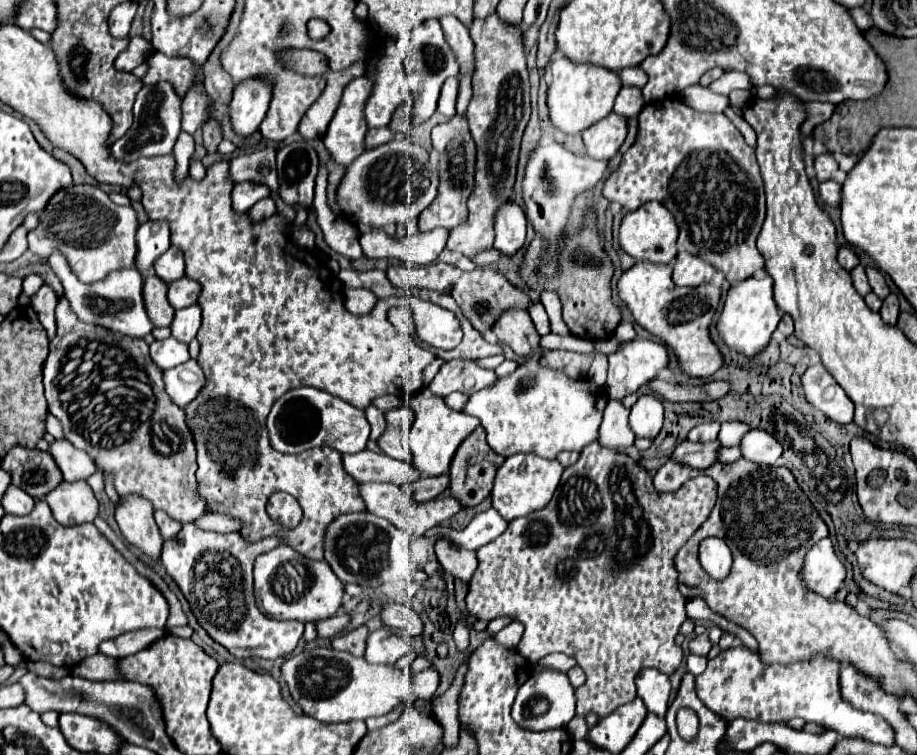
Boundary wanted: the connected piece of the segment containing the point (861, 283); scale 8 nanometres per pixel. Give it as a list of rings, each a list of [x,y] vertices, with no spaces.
[[[862,265],[854,267],[854,269],[850,271],[850,275],[852,275],[852,283],[854,283],[856,291],[858,291],[862,297],[872,291],[870,285],[868,285],[868,279],[866,279],[866,273],[864,273],[864,267],[862,267]]]

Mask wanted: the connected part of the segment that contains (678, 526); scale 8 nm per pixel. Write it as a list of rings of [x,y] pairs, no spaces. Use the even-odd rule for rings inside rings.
[[[594,441],[582,449],[578,463],[564,469],[560,485],[546,509],[510,521],[498,539],[476,551],[480,565],[466,595],[468,613],[484,621],[512,617],[522,623],[524,635],[516,649],[530,663],[554,651],[574,657],[586,673],[586,683],[576,689],[576,715],[586,717],[588,713],[596,713],[598,717],[606,717],[636,697],[634,679],[640,669],[656,667],[666,675],[678,669],[684,651],[676,647],[674,637],[686,621],[686,599],[678,591],[674,557],[706,521],[716,499],[718,485],[706,475],[690,479],[674,493],[656,493],[644,467],[626,453],[604,449]],[[594,535],[600,541],[594,549],[588,549],[584,541]]]

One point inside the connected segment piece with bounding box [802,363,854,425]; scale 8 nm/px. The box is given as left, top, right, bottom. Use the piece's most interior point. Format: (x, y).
(821, 391)

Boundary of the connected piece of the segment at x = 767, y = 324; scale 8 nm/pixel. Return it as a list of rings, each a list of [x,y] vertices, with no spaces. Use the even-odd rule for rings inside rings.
[[[752,275],[750,279],[744,279],[730,287],[716,329],[726,347],[734,349],[736,353],[748,359],[754,359],[768,347],[770,335],[774,333],[778,321],[780,321],[780,311],[772,297],[772,279],[768,275]]]

